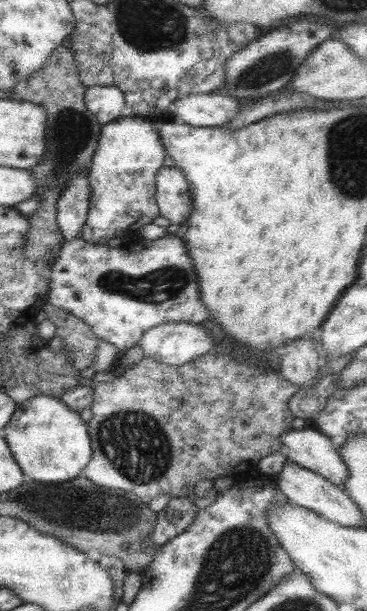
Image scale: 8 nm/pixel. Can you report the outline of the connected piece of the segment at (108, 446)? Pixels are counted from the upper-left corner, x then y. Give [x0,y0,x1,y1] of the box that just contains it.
[84,352,298,504]

